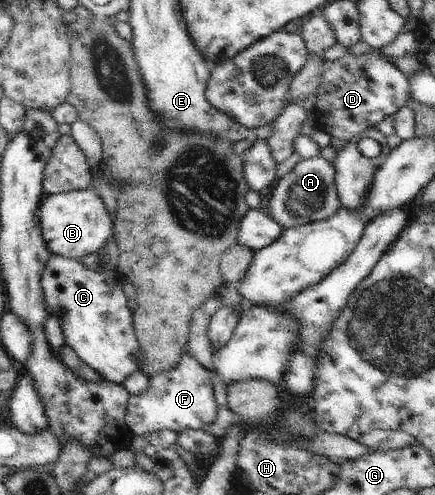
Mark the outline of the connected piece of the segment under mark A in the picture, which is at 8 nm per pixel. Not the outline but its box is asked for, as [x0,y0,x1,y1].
[270,157,340,230]

